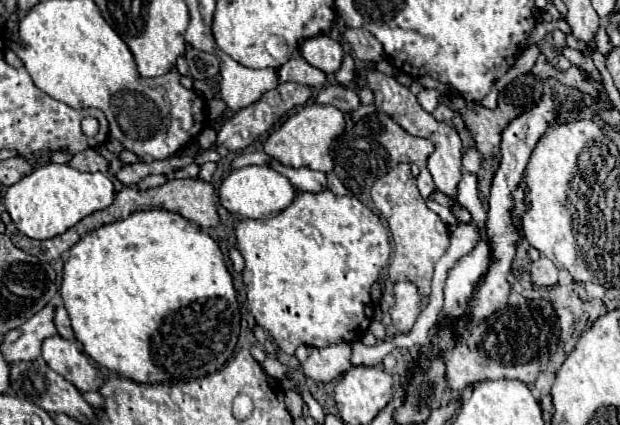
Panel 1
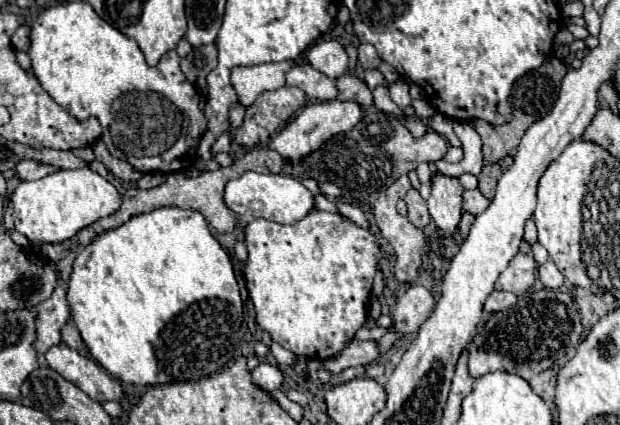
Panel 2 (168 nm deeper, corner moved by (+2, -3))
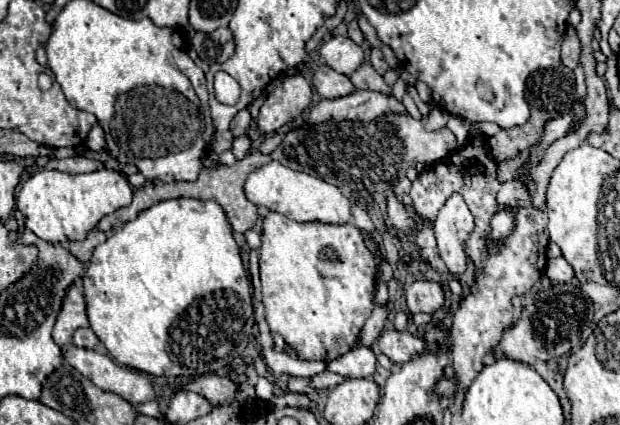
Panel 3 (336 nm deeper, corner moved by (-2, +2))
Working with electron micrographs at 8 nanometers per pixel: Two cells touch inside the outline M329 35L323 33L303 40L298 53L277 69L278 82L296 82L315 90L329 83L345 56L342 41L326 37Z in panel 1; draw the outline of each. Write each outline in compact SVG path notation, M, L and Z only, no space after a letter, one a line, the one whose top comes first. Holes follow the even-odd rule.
M328 33L319 34L310 37L301 42L298 55L304 58L309 65L320 69L328 78L332 78L333 74L341 67L343 57L342 41L334 41L330 39Z
M298 54L292 55L291 58L277 69L279 83L296 82L309 86L315 90L323 88L329 83L329 78L316 67L312 67Z

